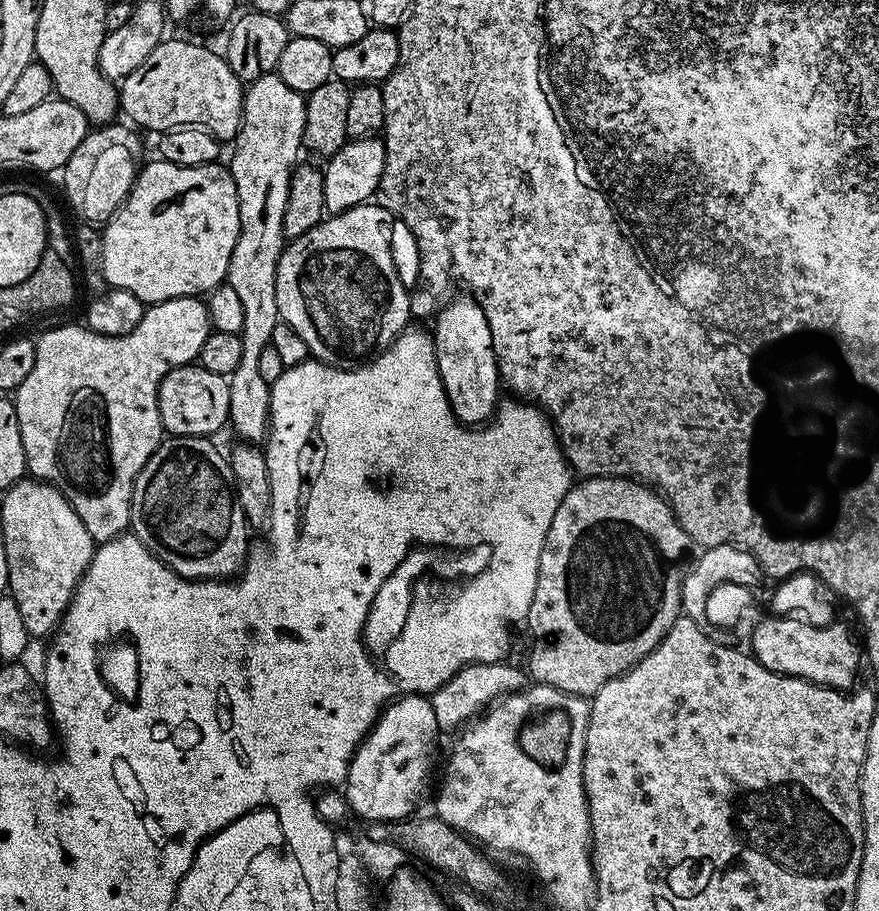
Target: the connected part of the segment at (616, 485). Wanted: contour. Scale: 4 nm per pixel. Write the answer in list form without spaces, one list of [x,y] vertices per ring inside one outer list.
[[[590,476],[579,482],[581,484],[573,483],[569,487],[568,493],[558,506],[558,511],[554,513],[554,522],[550,522],[550,530],[546,530],[546,542],[542,546],[538,562],[538,586],[534,586],[534,598],[530,602],[526,621],[526,627],[532,631],[532,657],[529,658],[526,668],[531,679],[537,684],[554,686],[575,696],[591,698],[599,688],[606,686],[606,682],[618,678],[642,658],[646,658],[646,654],[653,652],[670,630],[670,626],[674,626],[674,622],[680,619],[680,583],[684,580],[680,563],[683,562],[688,548],[690,549],[690,541],[680,523],[676,521],[672,507],[649,485],[623,476]]]

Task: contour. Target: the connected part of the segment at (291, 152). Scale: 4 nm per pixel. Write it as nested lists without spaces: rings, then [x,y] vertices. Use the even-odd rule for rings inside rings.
[[[269,74],[251,81],[244,93],[244,113],[240,119],[240,132],[236,135],[232,148],[232,164],[230,171],[232,181],[236,187],[238,210],[240,211],[240,233],[234,246],[234,254],[230,258],[230,266],[226,282],[234,286],[238,299],[242,302],[242,358],[238,358],[238,370],[234,370],[227,377],[230,390],[230,410],[228,411],[228,424],[230,428],[240,435],[241,441],[252,446],[265,443],[268,435],[268,419],[270,418],[271,387],[262,379],[258,358],[262,350],[272,343],[274,326],[281,323],[276,297],[276,271],[278,258],[284,251],[286,237],[282,230],[282,217],[286,215],[286,198],[290,194],[290,178],[292,169],[298,163],[296,155],[302,152],[304,142],[304,127],[306,126],[305,97],[299,92],[290,90],[286,82],[275,74]]]

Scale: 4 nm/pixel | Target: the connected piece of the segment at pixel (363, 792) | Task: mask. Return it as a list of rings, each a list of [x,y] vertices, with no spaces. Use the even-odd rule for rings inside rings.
[[[405,695],[388,704],[348,766],[344,795],[351,813],[366,822],[409,819],[428,790],[438,736],[440,729],[429,697]]]

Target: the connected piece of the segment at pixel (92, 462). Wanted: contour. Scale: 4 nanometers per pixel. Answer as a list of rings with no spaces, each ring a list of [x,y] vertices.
[[[183,296],[182,298],[170,298],[166,302],[158,302],[145,307],[142,314],[142,322],[130,330],[130,334],[121,336],[103,336],[97,332],[90,331],[83,323],[64,324],[61,328],[52,328],[49,332],[44,332],[41,336],[35,337],[36,353],[34,354],[34,366],[30,369],[30,375],[22,386],[18,386],[15,391],[14,403],[18,414],[18,426],[22,430],[22,446],[26,454],[28,472],[35,479],[44,480],[48,484],[59,485],[60,493],[68,499],[70,506],[82,518],[86,530],[90,530],[93,541],[103,542],[113,540],[115,536],[127,533],[132,522],[132,491],[134,482],[146,466],[150,454],[160,445],[162,439],[162,429],[160,426],[160,411],[158,410],[158,386],[162,378],[171,368],[177,368],[183,364],[193,363],[199,357],[202,350],[202,342],[206,342],[210,331],[210,321],[208,319],[208,306],[203,299],[195,296]]]

